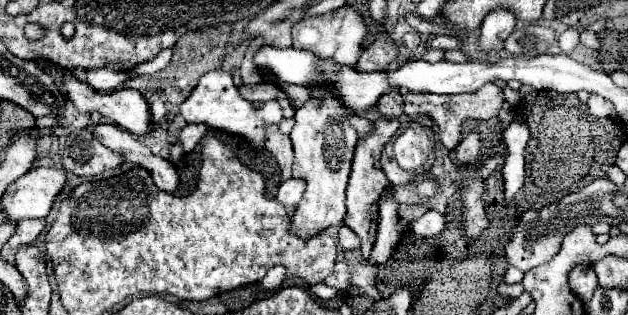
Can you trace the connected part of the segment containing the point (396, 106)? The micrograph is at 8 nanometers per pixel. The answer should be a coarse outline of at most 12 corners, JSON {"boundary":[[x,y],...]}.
{"boundary":[[397,90],[377,100],[377,110],[385,118],[403,114],[403,98]]}

